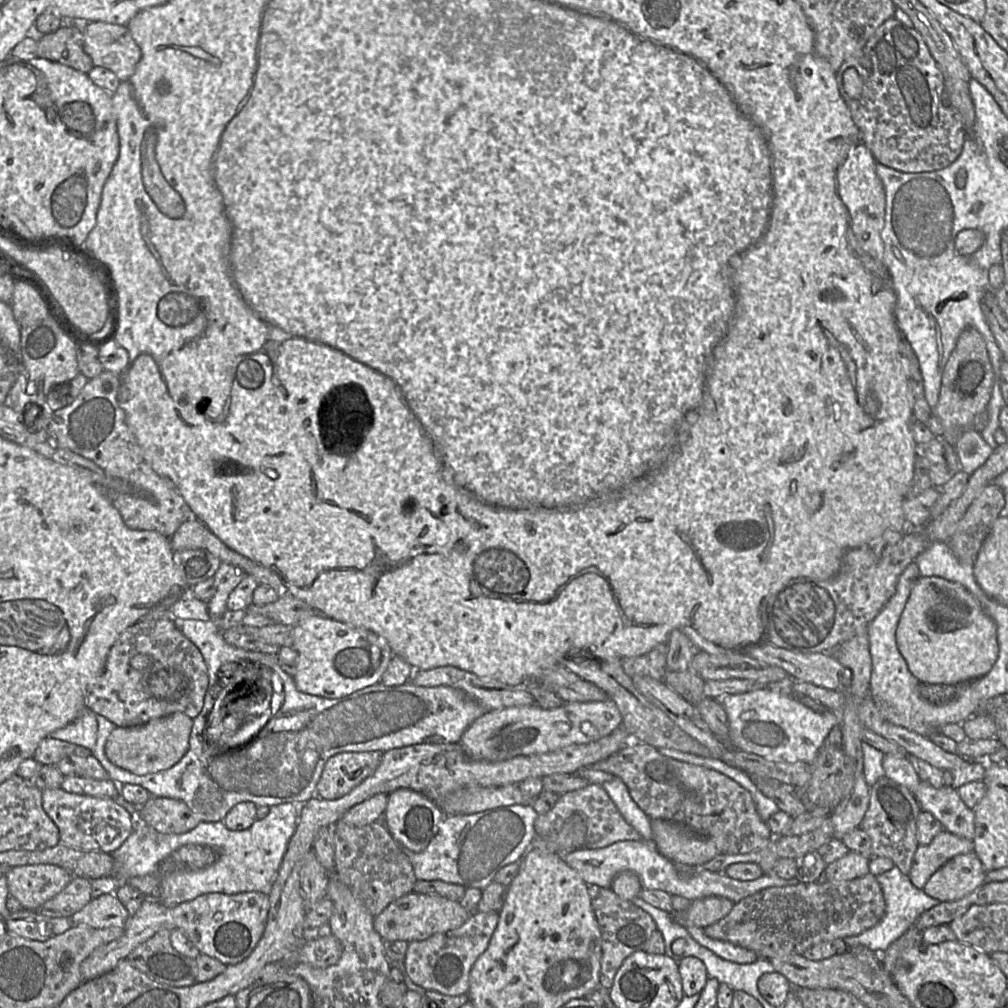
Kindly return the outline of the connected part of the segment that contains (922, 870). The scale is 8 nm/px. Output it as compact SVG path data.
M946 830L927 845L918 845L908 874L912 884L923 889L931 875L958 854L972 852L973 840L956 836Z

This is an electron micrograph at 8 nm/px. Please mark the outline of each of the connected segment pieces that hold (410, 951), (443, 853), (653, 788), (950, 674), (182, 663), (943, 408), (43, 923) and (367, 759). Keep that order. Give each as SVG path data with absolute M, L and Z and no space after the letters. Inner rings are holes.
M475 911L456 929L434 934L425 940L409 942L404 958L406 974L425 990L434 990L449 996L468 994L470 970L487 949L498 920L499 912Z
M531 804L503 806L467 815L444 815L438 831L427 847L421 852L413 852L402 847L409 858L418 880L441 880L462 885L465 888L484 889L494 881L496 873L504 866L519 862L536 838L534 823L538 816Z
M630 741L614 755L589 767L620 778L650 819L677 823L712 840L719 855L759 851L774 837L759 817L750 793L738 783L710 768L664 756L647 743Z
M921 577L911 590L896 629L896 643L911 674L930 684L967 683L985 676L998 658L997 627L960 583Z
M161 619L156 621L139 621L138 623L127 628L117 639L115 644L110 649L103 672L90 685L85 706L96 714L102 715L118 727L130 727L145 724L153 719L170 715L174 712L181 712L188 717L194 719L202 710L204 697L208 687L208 672L207 666L199 649L175 626L174 619ZM137 654L147 654L151 658L150 665L143 669L137 670L131 667L130 661Z
M968 327L959 335L943 369L938 403L932 409L944 428L944 436L952 446L957 436L970 428L976 414L987 408L993 388L993 369L982 335Z
M25 909L11 913L5 923L8 933L40 942L63 934L73 927L70 917L51 918Z
M381 751L343 752L330 757L321 773L316 796L334 800L348 794L377 769Z

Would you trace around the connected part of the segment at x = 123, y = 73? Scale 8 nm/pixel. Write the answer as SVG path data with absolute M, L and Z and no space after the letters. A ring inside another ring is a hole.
M90 22L83 26L84 50L94 66L112 71L123 82L135 72L141 49L125 25Z

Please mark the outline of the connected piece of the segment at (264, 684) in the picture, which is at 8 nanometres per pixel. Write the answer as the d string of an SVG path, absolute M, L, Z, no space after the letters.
M253 663L239 667L233 676L236 683L224 688L215 699L205 735L219 749L230 749L247 742L270 718L269 700L272 695L271 673Z

